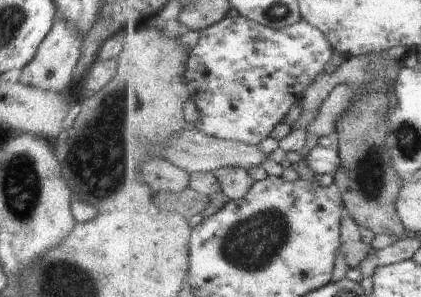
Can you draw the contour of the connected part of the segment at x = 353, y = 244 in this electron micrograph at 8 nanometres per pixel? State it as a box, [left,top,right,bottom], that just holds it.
[341,214,371,268]

